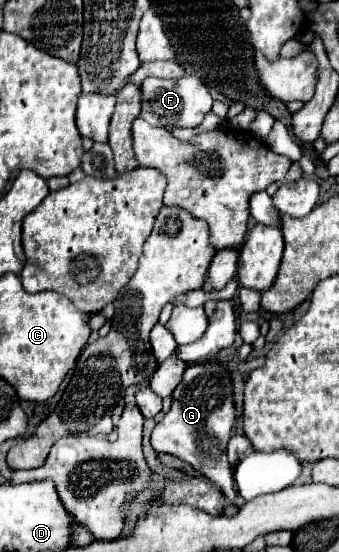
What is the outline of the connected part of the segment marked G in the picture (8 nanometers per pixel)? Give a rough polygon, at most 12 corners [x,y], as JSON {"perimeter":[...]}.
{"perimeter":[[189,366],[153,428],[155,452],[189,462],[237,504],[225,454],[231,376]]}

